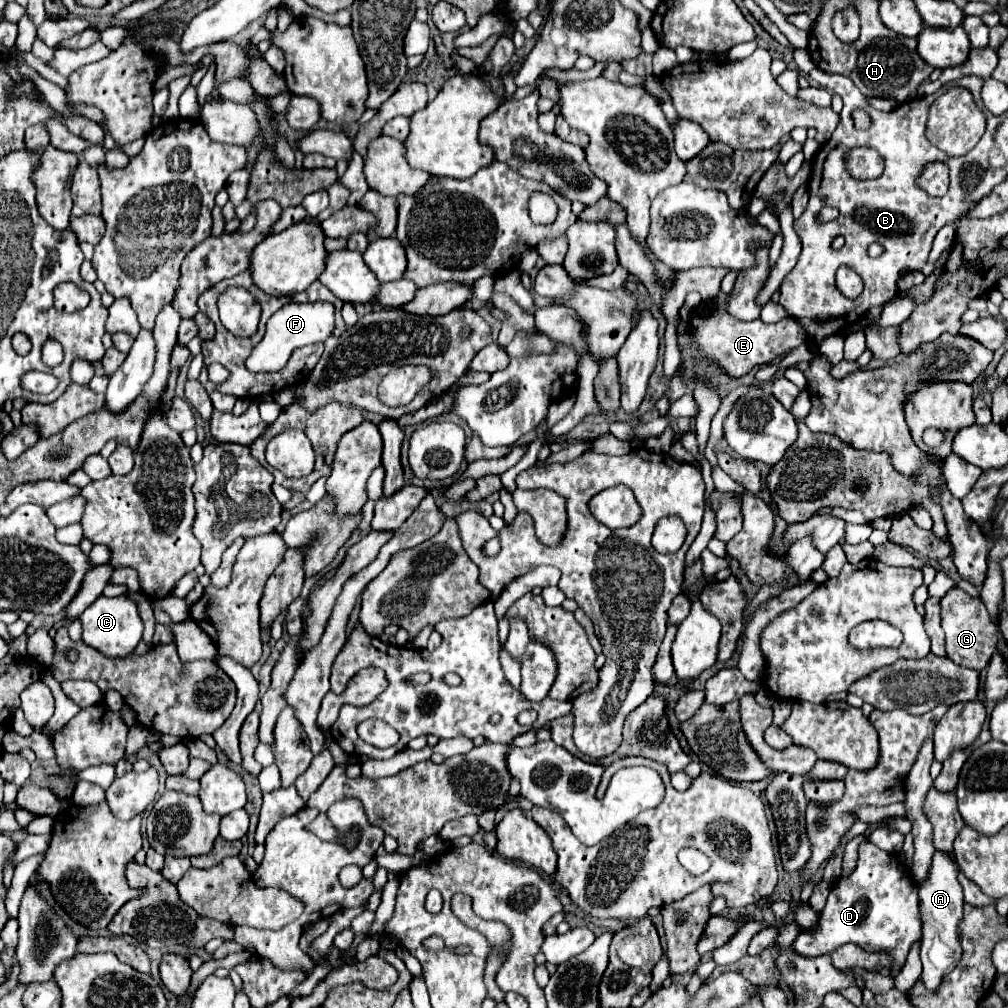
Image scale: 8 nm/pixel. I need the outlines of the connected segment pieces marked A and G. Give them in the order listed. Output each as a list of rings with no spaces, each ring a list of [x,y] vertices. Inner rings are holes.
[[[936,852],[928,870],[928,876],[920,882],[920,918],[922,918],[922,982],[928,990],[936,990],[940,978],[944,978],[950,970],[954,970],[962,958],[960,946],[960,924],[964,918],[964,896],[962,886],[956,880],[958,866],[954,864],[950,854]]]
[[[952,588],[946,592],[946,596],[942,596],[940,606],[942,606],[942,630],[946,632],[946,656],[958,666],[972,670],[982,670],[984,666],[988,666],[996,648],[998,630],[990,622],[988,612],[980,602],[980,598],[972,598],[960,588]]]

